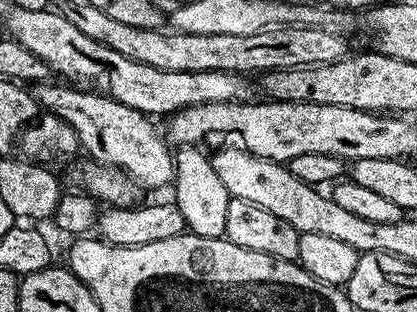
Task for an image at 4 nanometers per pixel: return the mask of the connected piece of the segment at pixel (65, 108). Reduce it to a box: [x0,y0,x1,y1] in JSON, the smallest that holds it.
[32,82,174,189]

